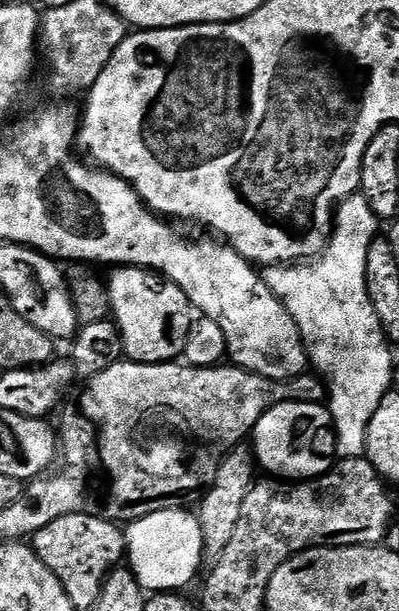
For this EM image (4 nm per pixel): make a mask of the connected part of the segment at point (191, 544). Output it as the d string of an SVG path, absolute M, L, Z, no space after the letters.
M166 509L133 520L125 529L127 559L143 591L150 594L180 592L204 564L203 530L197 515L187 509Z

